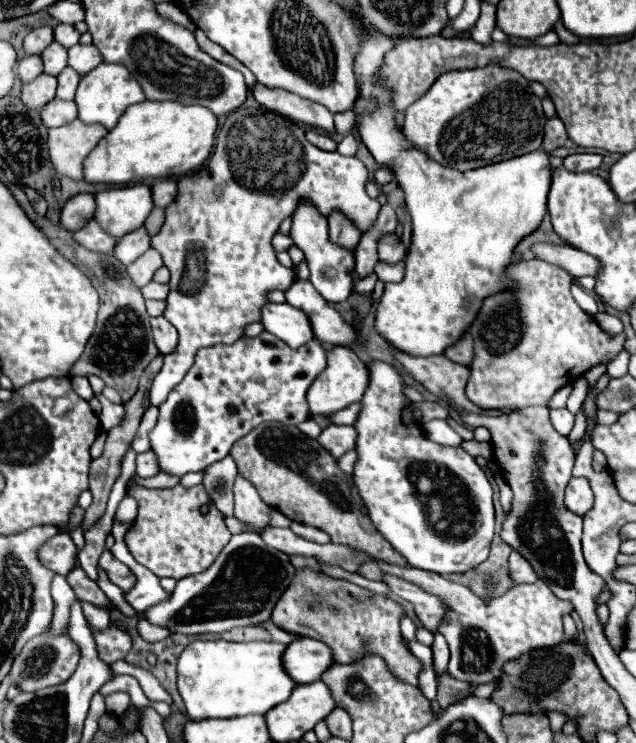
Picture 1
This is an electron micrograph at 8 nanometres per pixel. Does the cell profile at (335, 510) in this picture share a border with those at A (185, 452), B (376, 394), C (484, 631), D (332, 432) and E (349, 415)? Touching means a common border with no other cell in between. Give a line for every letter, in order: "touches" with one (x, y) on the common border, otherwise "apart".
A: touches (257, 427)
B: touches (374, 524)
C: touches (392, 564)
D: touches (326, 448)
E: apart

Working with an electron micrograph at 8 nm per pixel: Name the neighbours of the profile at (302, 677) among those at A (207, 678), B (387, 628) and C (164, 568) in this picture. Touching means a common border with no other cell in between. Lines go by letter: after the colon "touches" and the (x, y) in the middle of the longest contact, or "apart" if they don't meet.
A: touches (285, 668)
B: touches (322, 641)
C: apart

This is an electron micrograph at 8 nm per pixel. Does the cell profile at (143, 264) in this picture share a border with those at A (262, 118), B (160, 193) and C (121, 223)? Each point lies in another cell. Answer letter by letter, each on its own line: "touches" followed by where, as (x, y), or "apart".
A: touches (158, 253)
B: apart
C: apart

